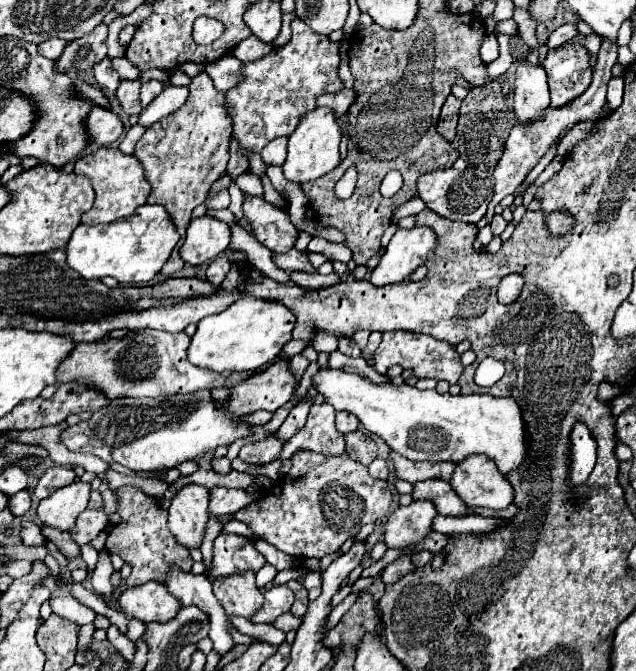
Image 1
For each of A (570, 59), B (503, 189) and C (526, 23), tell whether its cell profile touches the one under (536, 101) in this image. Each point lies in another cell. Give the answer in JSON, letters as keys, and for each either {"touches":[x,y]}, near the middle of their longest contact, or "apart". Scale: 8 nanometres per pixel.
{"A":{"touches":[547,83]},"B":{"touches":[534,119]},"C":{"touches":[531,63]}}

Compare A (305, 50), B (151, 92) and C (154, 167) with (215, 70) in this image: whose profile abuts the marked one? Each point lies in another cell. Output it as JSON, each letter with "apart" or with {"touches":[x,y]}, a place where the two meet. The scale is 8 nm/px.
{"A":{"touches":[238,81]},"B":"apart","C":{"touches":[213,82]}}

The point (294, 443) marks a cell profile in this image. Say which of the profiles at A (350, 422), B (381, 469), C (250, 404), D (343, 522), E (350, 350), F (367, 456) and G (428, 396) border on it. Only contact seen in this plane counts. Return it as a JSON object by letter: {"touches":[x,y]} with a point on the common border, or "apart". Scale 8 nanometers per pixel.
{"A":{"touches":[335,425]},"B":"apart","C":"apart","D":{"touches":[316,452]},"E":"apart","F":{"touches":[344,444]},"G":{"touches":[332,406]}}

